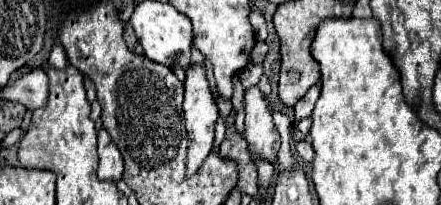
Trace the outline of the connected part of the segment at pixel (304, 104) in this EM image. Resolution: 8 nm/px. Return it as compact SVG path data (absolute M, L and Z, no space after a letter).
M314 85L314 87L294 105L294 117L296 117L296 121L302 121L304 117L308 117L308 115L312 113L318 95L320 95L320 85Z

